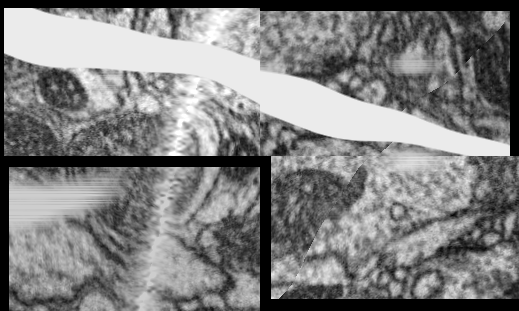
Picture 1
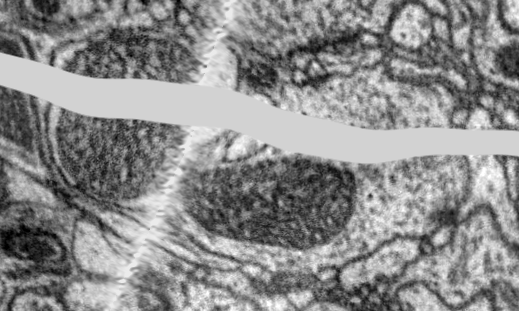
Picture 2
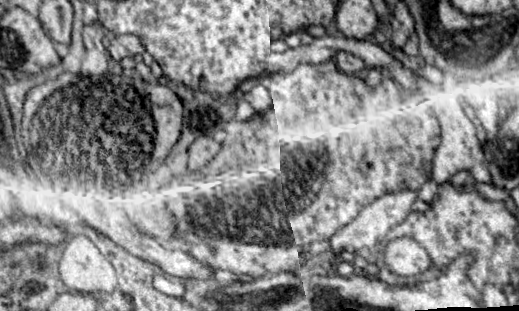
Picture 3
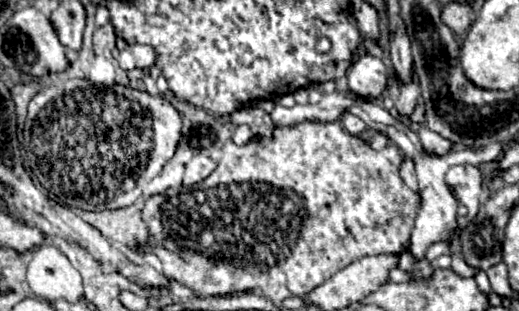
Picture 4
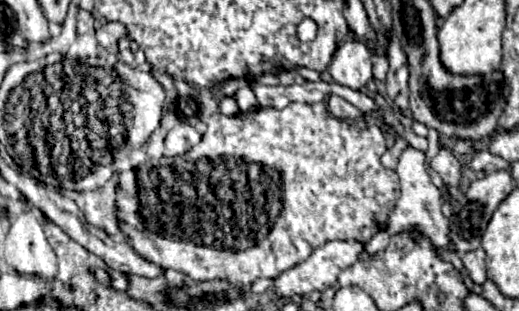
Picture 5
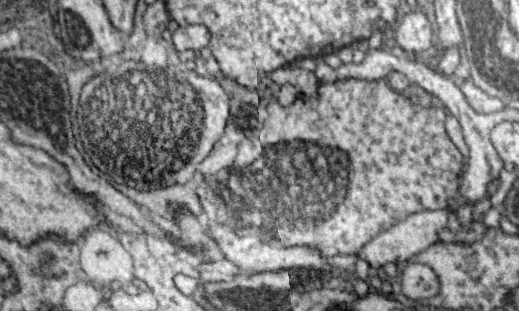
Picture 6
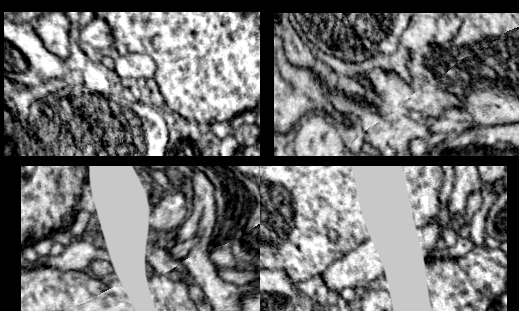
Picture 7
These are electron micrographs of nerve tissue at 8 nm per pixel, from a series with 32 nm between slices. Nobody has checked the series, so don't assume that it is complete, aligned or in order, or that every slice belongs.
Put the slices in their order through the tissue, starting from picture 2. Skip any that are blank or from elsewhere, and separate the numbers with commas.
2, 5, 3, 4, 6, 7, 1

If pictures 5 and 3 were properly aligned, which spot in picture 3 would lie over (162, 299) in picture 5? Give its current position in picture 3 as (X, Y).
(224, 302)

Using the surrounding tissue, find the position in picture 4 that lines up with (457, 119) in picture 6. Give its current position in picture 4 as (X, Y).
(411, 162)

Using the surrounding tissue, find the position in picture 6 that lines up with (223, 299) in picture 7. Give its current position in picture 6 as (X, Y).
(476, 129)

